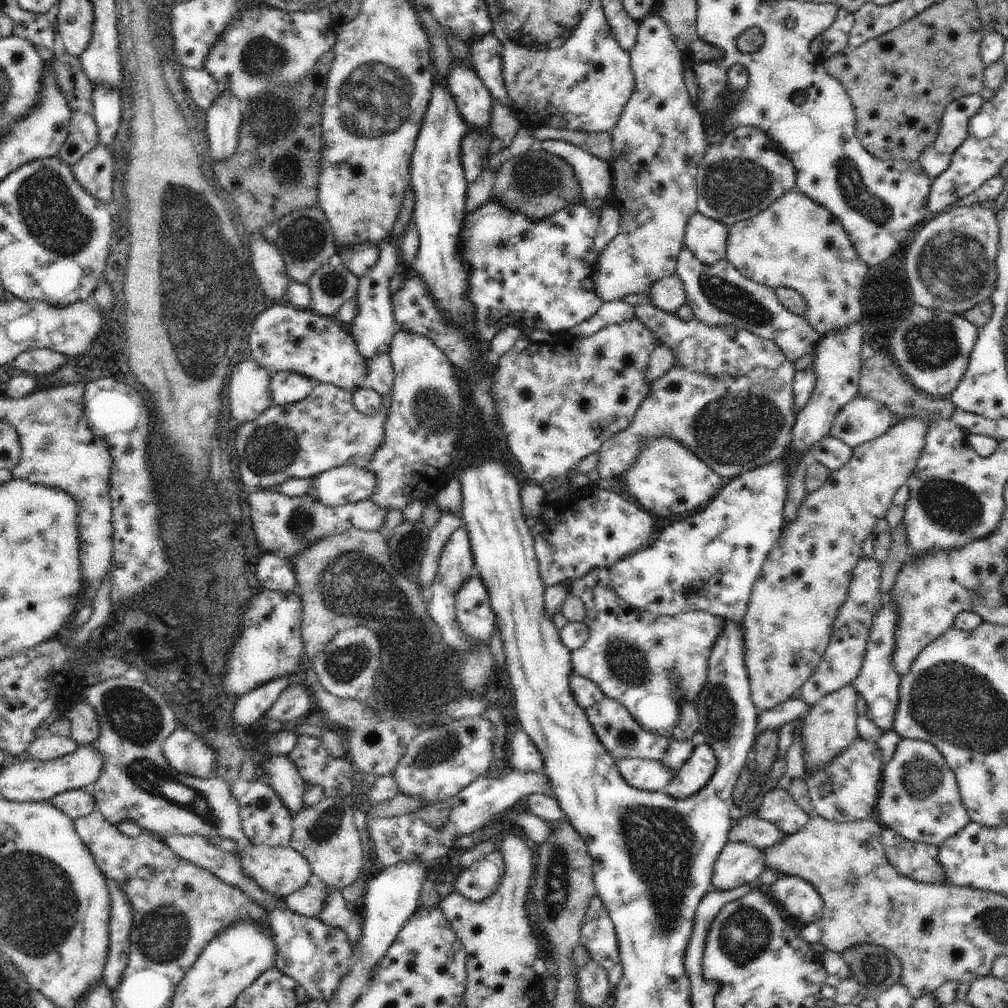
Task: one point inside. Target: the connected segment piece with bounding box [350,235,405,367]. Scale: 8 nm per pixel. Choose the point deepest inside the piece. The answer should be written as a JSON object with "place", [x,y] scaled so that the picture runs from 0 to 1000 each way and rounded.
{"place":[370,325]}

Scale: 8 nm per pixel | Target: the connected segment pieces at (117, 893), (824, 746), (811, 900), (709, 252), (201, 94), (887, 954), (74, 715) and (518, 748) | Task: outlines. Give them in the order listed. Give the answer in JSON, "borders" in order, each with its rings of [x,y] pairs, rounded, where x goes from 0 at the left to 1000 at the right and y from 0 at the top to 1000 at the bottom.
{"borders":[[[[105,872],[110,891],[108,911],[108,947],[102,964],[102,975],[112,985],[118,979],[121,965],[125,962],[129,944],[129,926],[131,923],[132,903],[125,886],[114,876]]],[[[843,679],[821,690],[815,691],[805,700],[802,710],[797,713],[797,720],[794,724],[800,768],[807,769],[813,762],[820,761],[852,730],[850,725],[852,710],[849,705],[850,689],[851,687]]],[[[773,868],[764,878],[759,880],[768,895],[778,903],[780,909],[785,913],[792,913],[796,917],[812,916],[816,905],[817,893],[813,886],[807,880],[804,874],[798,873],[790,868]]],[[[690,209],[683,219],[678,244],[701,263],[710,262],[721,253],[723,225]]],[[[182,67],[181,79],[183,79],[183,85],[187,89],[188,99],[196,107],[202,107],[202,111],[206,110],[207,105],[218,93],[212,76],[207,71],[204,71],[202,67]]],[[[855,936],[839,941],[837,954],[842,958],[843,969],[860,980],[860,988],[870,991],[880,980],[892,974],[893,951],[875,938]]],[[[85,694],[73,699],[65,708],[70,716],[70,731],[79,739],[93,738],[98,731],[96,706]]],[[[512,726],[506,739],[503,739],[504,760],[518,766],[539,764],[540,755],[535,742],[520,726]]]]}

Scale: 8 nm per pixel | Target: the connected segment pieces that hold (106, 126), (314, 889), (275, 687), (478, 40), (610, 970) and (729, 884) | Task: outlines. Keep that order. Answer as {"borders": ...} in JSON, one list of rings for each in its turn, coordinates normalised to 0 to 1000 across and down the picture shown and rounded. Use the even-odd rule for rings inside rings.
{"borders":[[[[93,86],[92,104],[94,122],[97,126],[97,141],[105,147],[111,147],[117,125],[119,125],[119,93],[115,89],[103,86]]],[[[321,877],[302,878],[294,885],[287,887],[281,894],[294,907],[313,910],[320,903],[322,891],[328,881]]],[[[278,672],[239,690],[230,704],[232,720],[249,719],[260,713],[278,688],[287,680],[286,673]]],[[[489,32],[472,37],[465,44],[466,65],[478,78],[489,97],[505,105],[506,98],[498,75],[498,43]]],[[[593,887],[587,890],[581,902],[574,937],[581,939],[587,953],[599,959],[605,976],[609,980],[618,967],[614,949],[614,935],[610,917]]],[[[722,834],[710,852],[704,884],[725,884],[752,873],[759,862],[757,842]]]]}

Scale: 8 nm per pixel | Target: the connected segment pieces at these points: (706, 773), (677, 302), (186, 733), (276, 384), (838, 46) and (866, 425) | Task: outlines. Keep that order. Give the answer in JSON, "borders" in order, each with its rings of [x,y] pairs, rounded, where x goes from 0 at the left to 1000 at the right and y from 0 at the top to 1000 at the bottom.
{"borders":[[[[702,737],[692,739],[681,758],[667,771],[657,786],[672,793],[680,793],[690,788],[706,772],[711,754]]],[[[671,271],[659,275],[645,285],[643,294],[651,306],[671,313],[681,298],[678,278]]],[[[179,720],[163,735],[162,749],[175,767],[197,773],[212,771],[215,763],[214,745],[202,736],[202,732]]],[[[278,368],[268,376],[269,403],[277,404],[299,398],[315,381],[290,368]]],[[[832,8],[827,22],[806,40],[804,52],[813,62],[825,58],[842,44],[842,34],[847,24],[846,13]]],[[[850,391],[833,406],[822,432],[847,444],[875,433],[889,418],[878,401]]]]}

